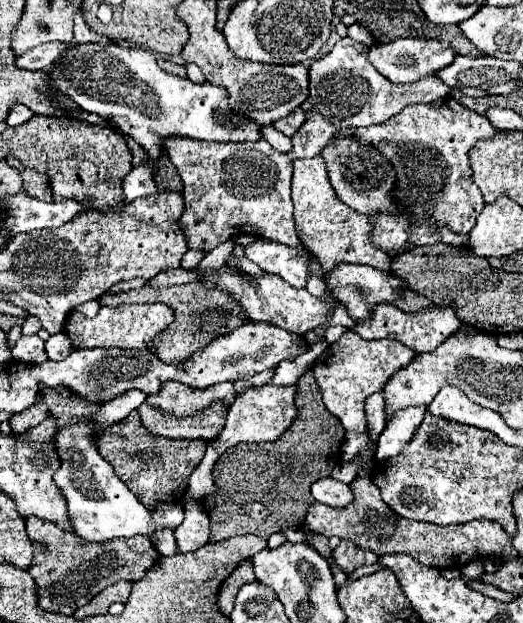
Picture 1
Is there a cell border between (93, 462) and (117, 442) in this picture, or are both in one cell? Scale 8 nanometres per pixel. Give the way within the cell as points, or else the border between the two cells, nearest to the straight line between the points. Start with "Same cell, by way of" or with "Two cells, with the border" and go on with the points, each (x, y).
Two cells, with the border (95, 430), (93, 441), (100, 456), (110, 463), (116, 476), (147, 507), (152, 509), (159, 501), (170, 502)

